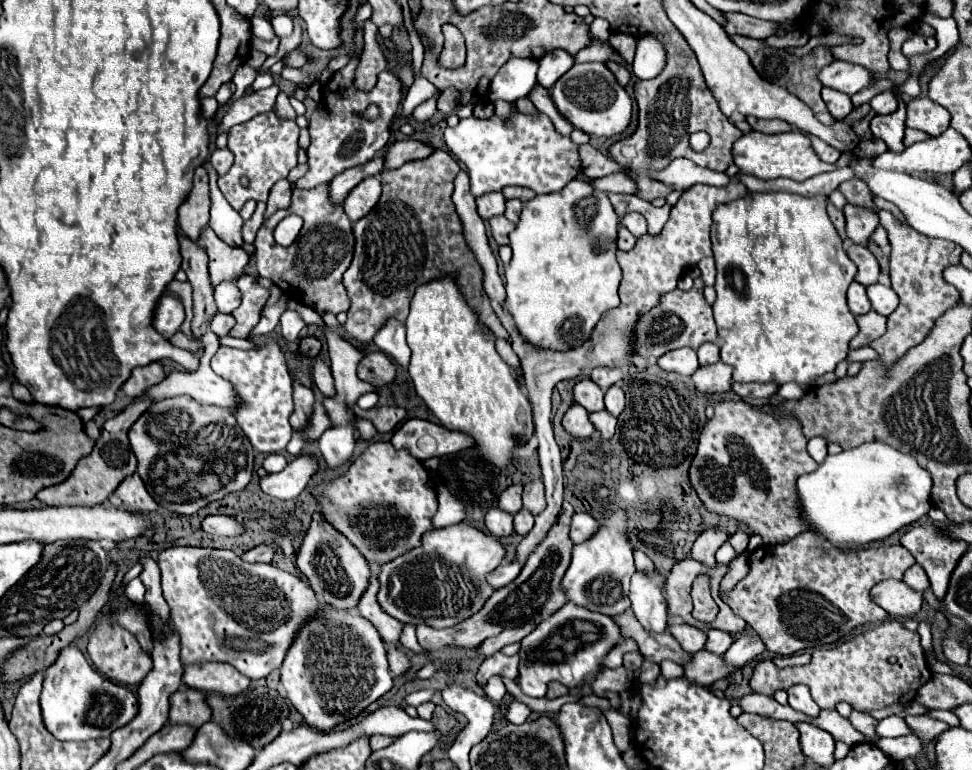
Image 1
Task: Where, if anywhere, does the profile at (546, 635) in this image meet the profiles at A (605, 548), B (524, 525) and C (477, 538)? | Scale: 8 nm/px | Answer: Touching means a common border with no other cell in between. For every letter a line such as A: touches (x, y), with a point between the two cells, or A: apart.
A: touches (589, 609)
B: apart
C: apart

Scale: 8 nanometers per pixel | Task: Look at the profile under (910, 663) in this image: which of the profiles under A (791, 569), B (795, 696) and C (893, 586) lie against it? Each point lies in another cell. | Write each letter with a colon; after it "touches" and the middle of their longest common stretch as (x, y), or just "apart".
A: touches (829, 646)
B: touches (809, 692)
C: touches (895, 618)

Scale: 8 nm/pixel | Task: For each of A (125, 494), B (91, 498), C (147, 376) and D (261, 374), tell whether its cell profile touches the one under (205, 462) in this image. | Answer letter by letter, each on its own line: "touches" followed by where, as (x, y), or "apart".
A: touches (146, 488)
B: touches (128, 438)
C: apart
D: touches (242, 431)

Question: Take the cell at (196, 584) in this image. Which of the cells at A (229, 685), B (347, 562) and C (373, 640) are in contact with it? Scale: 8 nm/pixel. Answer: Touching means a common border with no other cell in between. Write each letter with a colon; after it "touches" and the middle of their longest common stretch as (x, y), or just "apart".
A: touches (223, 662)
B: touches (318, 596)
C: touches (298, 632)

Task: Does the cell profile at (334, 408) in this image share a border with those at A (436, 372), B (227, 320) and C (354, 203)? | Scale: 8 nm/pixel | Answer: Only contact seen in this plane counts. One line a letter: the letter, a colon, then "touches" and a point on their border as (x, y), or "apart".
A: apart
B: apart
C: apart

